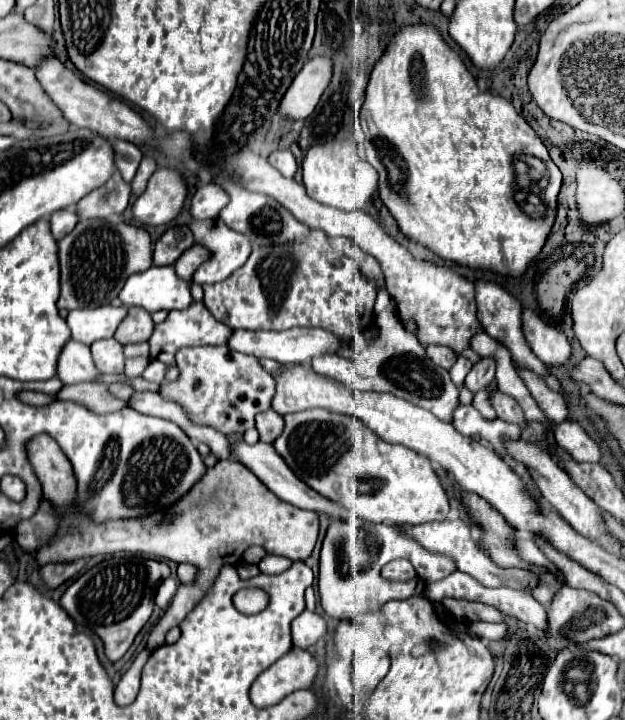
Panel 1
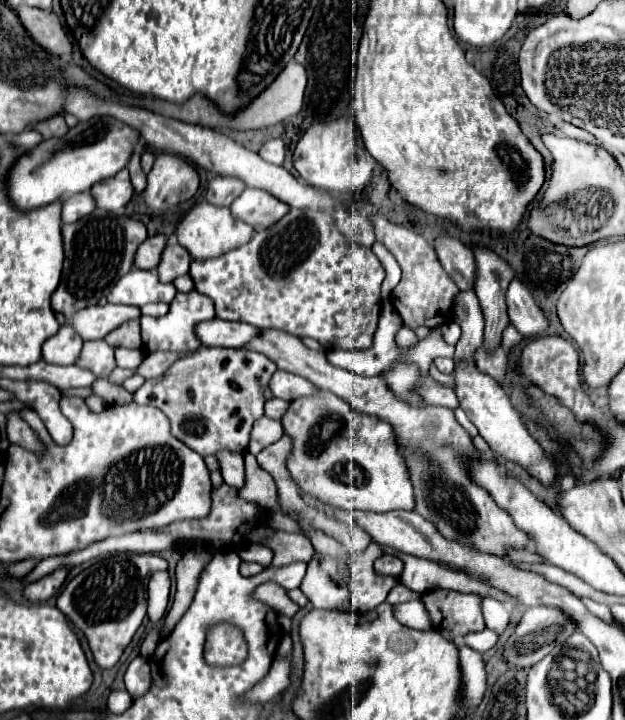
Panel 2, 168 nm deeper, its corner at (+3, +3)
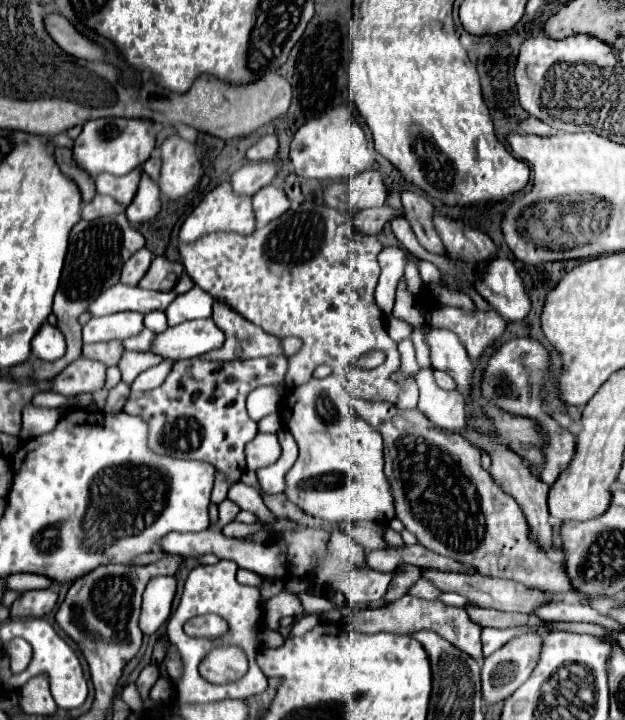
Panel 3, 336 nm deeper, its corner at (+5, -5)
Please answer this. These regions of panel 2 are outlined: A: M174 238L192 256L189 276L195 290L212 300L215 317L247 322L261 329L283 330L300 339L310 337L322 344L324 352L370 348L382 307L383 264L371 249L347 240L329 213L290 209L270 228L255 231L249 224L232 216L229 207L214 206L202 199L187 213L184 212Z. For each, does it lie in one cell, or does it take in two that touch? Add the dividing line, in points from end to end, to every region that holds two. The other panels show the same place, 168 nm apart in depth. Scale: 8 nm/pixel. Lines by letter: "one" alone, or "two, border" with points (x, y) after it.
A: two, border (255, 231), (251, 238), (240, 247), (233, 248), (222, 255), (193, 260)

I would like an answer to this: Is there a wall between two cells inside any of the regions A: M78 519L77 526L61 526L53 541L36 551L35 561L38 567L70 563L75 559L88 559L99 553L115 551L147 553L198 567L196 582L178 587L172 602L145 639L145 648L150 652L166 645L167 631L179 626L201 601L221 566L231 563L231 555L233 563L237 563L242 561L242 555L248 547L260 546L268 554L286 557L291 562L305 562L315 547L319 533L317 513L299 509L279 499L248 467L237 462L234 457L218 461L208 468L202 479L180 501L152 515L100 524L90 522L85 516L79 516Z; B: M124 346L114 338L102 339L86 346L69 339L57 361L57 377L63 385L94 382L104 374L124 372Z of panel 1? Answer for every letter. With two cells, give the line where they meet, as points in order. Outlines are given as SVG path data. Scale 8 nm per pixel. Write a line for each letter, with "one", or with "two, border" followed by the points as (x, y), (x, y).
A: one
B: two, border (90, 346), (92, 361), (101, 374)

